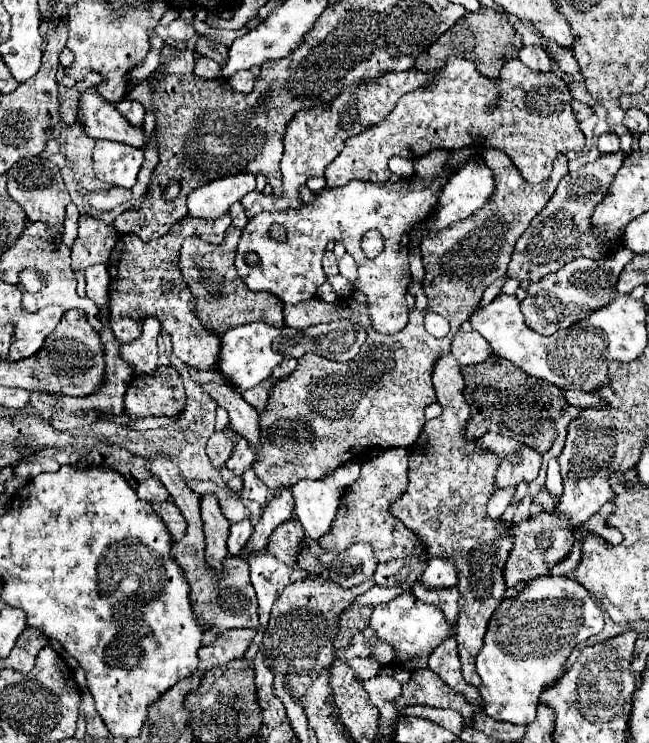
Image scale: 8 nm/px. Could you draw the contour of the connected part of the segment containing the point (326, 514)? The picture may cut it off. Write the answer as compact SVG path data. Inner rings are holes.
M351 460L341 464L339 468L335 468L331 474L319 478L319 480L299 480L291 490L295 496L295 516L303 526L303 540L301 540L301 550L295 558L295 564L303 570L307 570L309 574L321 574L327 570L325 564L321 564L319 556L315 556L307 546L309 542L317 542L321 536L325 536L331 530L331 524L335 520L337 514L337 506L339 506L339 494L341 490L345 490L347 486L351 486L357 478L359 478L359 470L361 470L361 462L359 460Z

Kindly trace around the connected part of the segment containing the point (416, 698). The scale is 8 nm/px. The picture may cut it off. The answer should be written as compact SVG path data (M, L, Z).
M431 668L413 672L411 680L403 684L401 696L397 700L397 710L411 704L433 704L435 708L457 708L457 712L467 720L473 716L473 706L465 700L465 696L455 694Z

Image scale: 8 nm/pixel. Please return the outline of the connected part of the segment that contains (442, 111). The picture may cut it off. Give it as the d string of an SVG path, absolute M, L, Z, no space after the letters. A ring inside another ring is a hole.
M447 56L445 66L437 70L435 80L429 86L405 94L383 122L367 128L357 136L351 136L351 140L345 142L341 154L325 168L325 188L343 186L349 180L387 182L391 176L387 160L391 156L403 156L415 160L429 154L431 150L459 150L471 144L501 148L513 160L513 164L519 168L519 172L527 182L539 184L547 180L547 176L551 174L553 160L559 152L581 150L585 146L585 136L575 120L575 114L571 112L569 102L571 94L565 80L555 76L553 72L537 74L531 72L521 60L511 60L503 66L501 78L489 80L477 72L473 62L459 56ZM491 104L497 104L493 112L489 110Z

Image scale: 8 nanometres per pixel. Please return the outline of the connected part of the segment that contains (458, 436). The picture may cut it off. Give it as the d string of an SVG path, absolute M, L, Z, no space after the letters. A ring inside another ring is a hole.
M441 354L433 366L431 382L437 394L437 402L443 412L439 418L425 422L419 440L411 446L411 468L409 468L409 486L403 498L391 506L391 514L399 518L407 528L411 528L425 544L429 556L451 556L459 564L459 618L457 618L457 648L461 658L463 680L471 686L479 686L479 674L475 672L475 656L483 646L483 632L487 630L487 620L501 604L501 598L507 590L503 584L503 564L507 562L507 552L511 550L511 526L499 526L499 520L489 520L485 516L485 506L495 492L495 468L497 460L491 452L479 452L475 442L465 440L465 426L469 418L469 404L463 398L463 376L453 354Z

